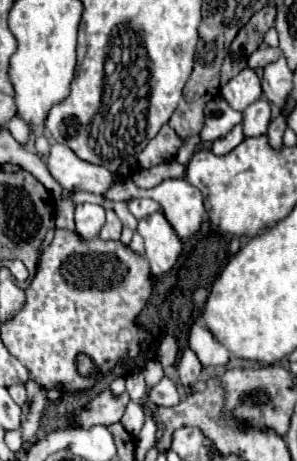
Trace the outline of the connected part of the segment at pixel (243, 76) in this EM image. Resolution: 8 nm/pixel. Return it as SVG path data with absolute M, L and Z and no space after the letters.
M244 68L226 86L222 86L220 94L234 110L242 112L244 108L248 108L252 102L256 102L262 96L260 78L252 68Z

